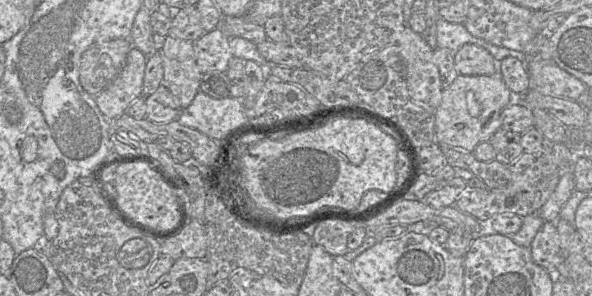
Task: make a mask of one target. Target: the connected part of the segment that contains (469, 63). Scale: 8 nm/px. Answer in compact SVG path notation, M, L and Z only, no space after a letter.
M465 44L454 52L455 68L459 74L493 75L498 72L498 63L484 48L476 44Z

